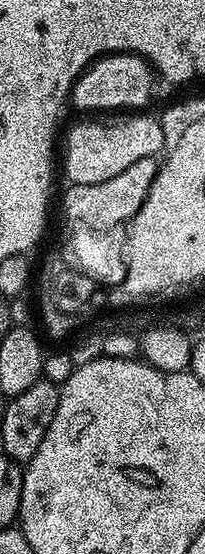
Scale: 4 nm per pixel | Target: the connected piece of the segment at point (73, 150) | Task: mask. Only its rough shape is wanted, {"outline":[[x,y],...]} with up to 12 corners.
{"outline":[[86,117],[66,135],[65,182],[100,185],[165,152],[161,118]]}

